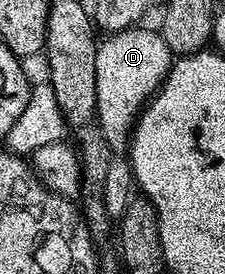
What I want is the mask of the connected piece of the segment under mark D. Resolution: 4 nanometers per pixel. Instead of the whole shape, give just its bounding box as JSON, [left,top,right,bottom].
[96,27,174,220]

